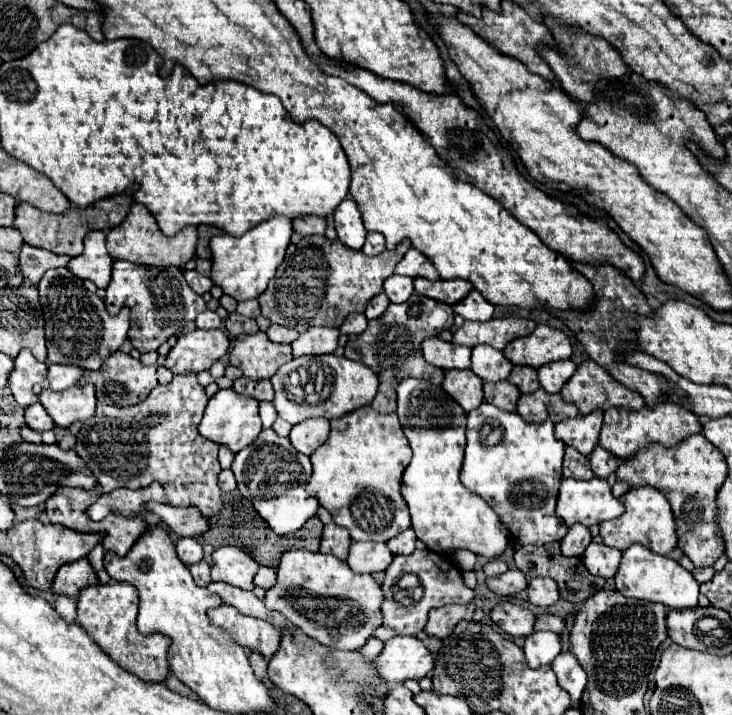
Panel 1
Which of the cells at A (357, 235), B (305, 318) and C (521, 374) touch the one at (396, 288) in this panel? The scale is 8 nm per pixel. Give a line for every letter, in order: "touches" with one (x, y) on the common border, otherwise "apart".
A: apart
B: touches (385, 280)
C: apart

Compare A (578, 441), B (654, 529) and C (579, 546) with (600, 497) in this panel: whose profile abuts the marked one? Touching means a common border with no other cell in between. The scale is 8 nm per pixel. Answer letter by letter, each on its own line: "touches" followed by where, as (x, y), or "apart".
A: apart
B: touches (617, 516)
C: touches (580, 524)

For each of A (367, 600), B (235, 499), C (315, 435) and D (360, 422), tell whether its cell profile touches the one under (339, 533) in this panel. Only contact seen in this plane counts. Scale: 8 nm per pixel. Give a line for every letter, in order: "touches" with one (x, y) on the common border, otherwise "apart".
A: touches (333, 555)
B: touches (321, 538)
C: apart
D: touches (345, 527)

